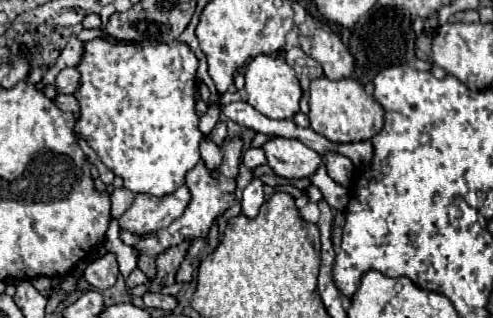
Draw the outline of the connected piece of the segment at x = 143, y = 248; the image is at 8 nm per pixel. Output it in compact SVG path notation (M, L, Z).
M233 139L233 141L225 141L223 145L223 163L219 167L219 175L217 179L211 175L211 171L203 165L203 161L191 171L187 173L187 187L191 189L191 203L189 207L185 209L185 213L173 221L169 227L161 229L161 231L155 231L153 237L149 239L143 239L139 241L137 249L145 255L159 255L163 253L163 249L169 249L171 245L179 245L179 241L183 239L199 239L199 237L205 237L209 233L209 227L211 223L215 221L215 217L223 215L225 209L229 209L233 205L233 189L235 189L235 175L239 173L239 161L241 161L241 139Z

